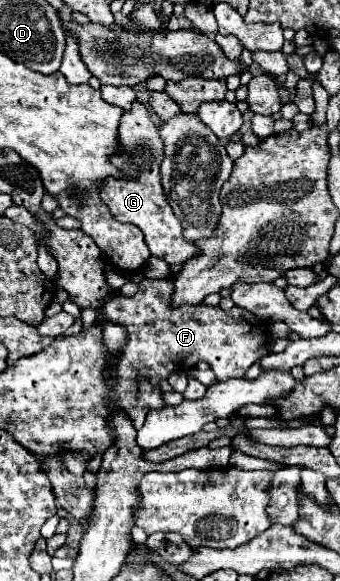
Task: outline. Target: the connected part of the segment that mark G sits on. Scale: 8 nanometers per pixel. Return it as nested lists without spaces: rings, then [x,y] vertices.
[[[134,101],[132,109],[124,113],[120,119],[120,155],[112,157],[114,165],[124,169],[126,179],[108,179],[104,189],[100,191],[102,201],[110,207],[114,217],[122,223],[134,223],[142,229],[146,245],[154,257],[164,259],[168,265],[182,265],[188,259],[200,255],[200,249],[194,241],[184,239],[182,225],[178,217],[172,213],[168,205],[162,185],[160,185],[160,161],[162,161],[162,141],[158,135],[158,127],[150,117],[150,111],[140,103]]]

